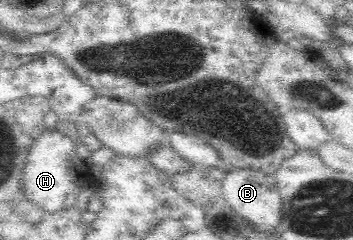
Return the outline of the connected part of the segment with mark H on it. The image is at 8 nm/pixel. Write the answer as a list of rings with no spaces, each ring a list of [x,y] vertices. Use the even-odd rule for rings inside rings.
[[[56,128],[46,130],[40,136],[40,142],[36,142],[36,146],[30,146],[28,158],[24,162],[24,176],[22,176],[24,192],[30,202],[40,204],[50,212],[56,212],[60,208],[68,208],[74,204],[80,190],[76,186],[78,174],[74,168],[68,166],[68,160],[66,160],[68,154],[74,154],[74,152],[76,152],[76,146],[72,146],[70,138],[60,134]]]

